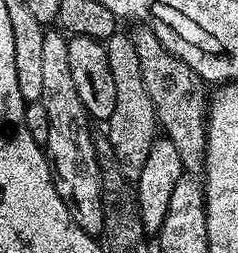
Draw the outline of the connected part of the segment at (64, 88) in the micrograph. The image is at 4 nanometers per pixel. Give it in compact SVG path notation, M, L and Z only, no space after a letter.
M45 31L42 38L42 94L39 103L46 106L48 119L48 165L58 198L66 202L70 218L74 218L74 222L78 222L86 234L99 237L104 230L104 207L100 185L102 173L96 157L97 137L92 136L93 121L86 106L82 106L82 98L78 98L78 90L74 90L74 77L70 74L70 62L66 58L69 37L63 31L55 31Z

